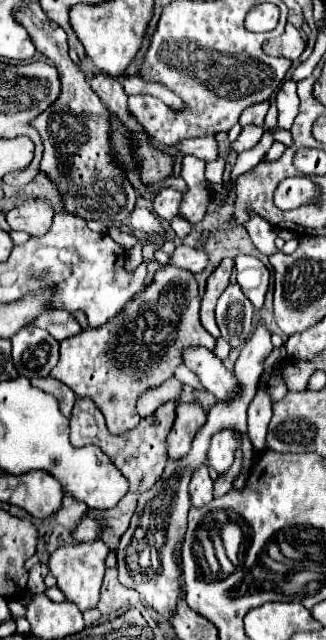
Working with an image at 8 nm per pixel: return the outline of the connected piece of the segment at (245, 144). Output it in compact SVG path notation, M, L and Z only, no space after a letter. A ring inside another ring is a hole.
M249 125L242 129L239 137L231 145L231 150L236 151L238 154L253 148L261 139L264 133L262 126Z

